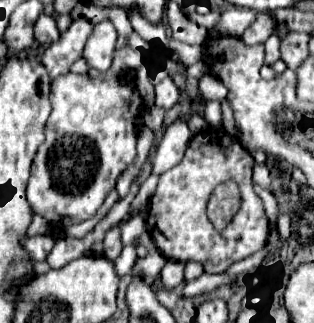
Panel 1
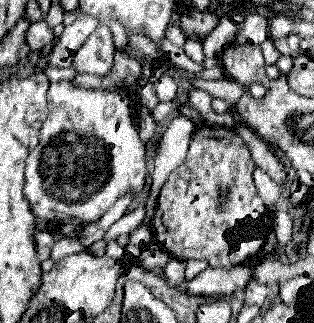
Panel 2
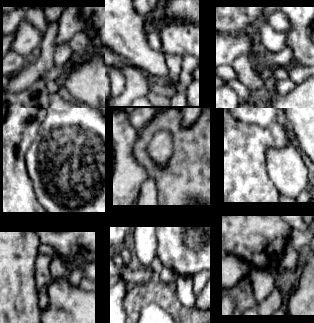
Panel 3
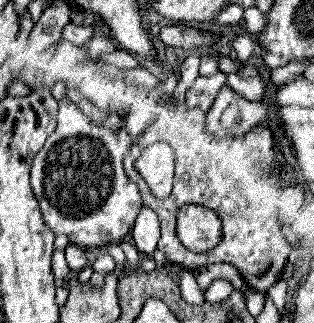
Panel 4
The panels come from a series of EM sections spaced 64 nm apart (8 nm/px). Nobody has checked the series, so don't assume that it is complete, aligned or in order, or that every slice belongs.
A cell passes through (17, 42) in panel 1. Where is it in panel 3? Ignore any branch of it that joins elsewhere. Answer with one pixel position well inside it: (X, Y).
(12, 63)

